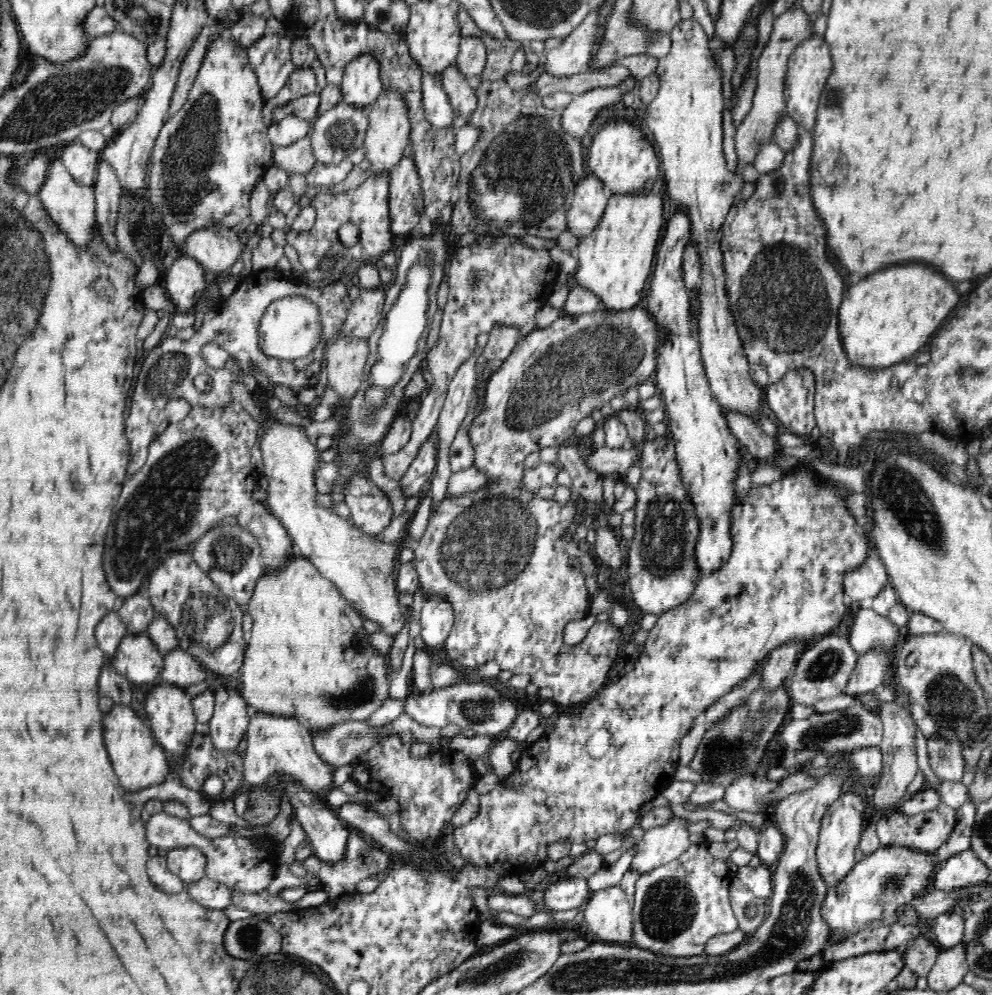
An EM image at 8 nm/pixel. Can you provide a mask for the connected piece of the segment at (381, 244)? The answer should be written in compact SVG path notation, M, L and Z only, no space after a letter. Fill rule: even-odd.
M389 172L373 174L365 179L356 188L338 194L316 194L311 198L310 204L316 210L316 219L308 231L289 231L286 233L287 242L298 253L302 268L305 270L318 270L320 260L324 256L331 256L334 260L350 256L356 264L369 264L380 258L392 248L392 231L390 231L389 198ZM346 222L358 224L360 229L359 241L352 247L343 247L338 241L338 228Z

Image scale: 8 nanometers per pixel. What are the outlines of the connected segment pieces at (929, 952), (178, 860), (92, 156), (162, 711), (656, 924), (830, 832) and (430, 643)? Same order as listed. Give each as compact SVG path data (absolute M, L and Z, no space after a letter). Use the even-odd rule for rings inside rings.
M917 936L912 942L903 947L905 967L918 977L927 977L942 949L928 936Z
M194 846L172 849L167 855L168 869L185 885L207 876L207 858Z
M77 141L64 145L60 154L66 171L80 186L93 186L101 157L100 151L90 150Z
M161 681L154 684L152 690L150 689L146 694L144 708L148 714L147 721L152 729L152 734L163 752L170 754L170 758L174 758L174 760L183 761L183 756L186 754L188 744L194 734L194 724L197 720L191 702L192 699L186 689Z
M703 835L690 836L691 844L679 858L644 874L636 882L632 898L634 946L668 957L704 955L704 944L718 934L738 930L729 888L733 879L727 862L714 858Z
M852 791L841 794L823 816L819 842L816 848L816 861L822 879L827 887L838 886L857 864L855 850L860 844L862 836L862 822L864 822L864 802L862 797Z
M430 595L420 613L422 646L424 648L449 647L451 628L455 623L452 604L440 595Z

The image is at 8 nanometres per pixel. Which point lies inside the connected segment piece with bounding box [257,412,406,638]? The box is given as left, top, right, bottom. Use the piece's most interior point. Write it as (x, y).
(363, 567)

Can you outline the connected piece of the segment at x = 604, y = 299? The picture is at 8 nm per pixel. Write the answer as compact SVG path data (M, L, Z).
M648 191L639 195L611 193L597 228L588 236L579 239L575 250L579 263L571 277L576 279L578 285L592 290L606 311L631 309L642 300L644 286L652 274L652 264L656 258L656 246L660 240L662 226L664 226L664 200L660 192Z

